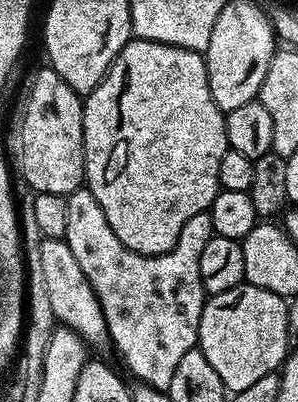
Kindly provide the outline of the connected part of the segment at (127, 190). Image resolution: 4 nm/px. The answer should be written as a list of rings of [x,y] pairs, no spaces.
[[[135,37],[129,39],[128,44],[121,49],[108,72],[104,74],[104,80],[84,99],[84,178],[87,191],[92,194],[94,201],[98,201],[98,205],[102,205],[102,213],[106,213],[110,229],[118,233],[118,241],[122,241],[122,245],[143,255],[166,253],[174,249],[182,233],[182,225],[186,225],[186,221],[190,221],[194,213],[202,213],[211,208],[214,197],[222,190],[218,181],[218,165],[222,162],[222,153],[230,149],[224,116],[225,112],[218,109],[214,97],[210,97],[210,81],[201,52]]]

